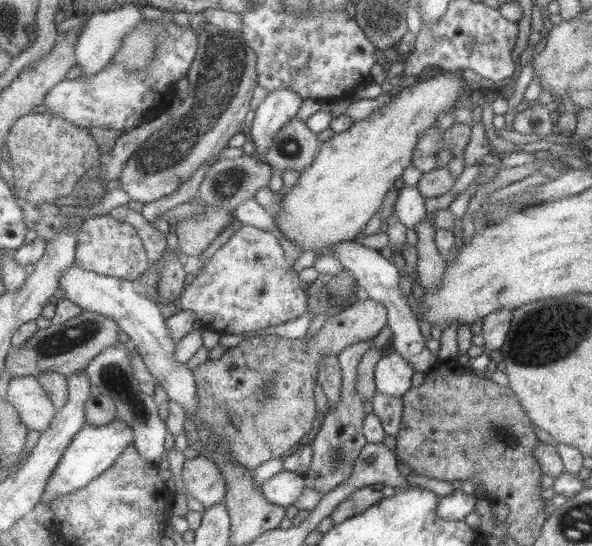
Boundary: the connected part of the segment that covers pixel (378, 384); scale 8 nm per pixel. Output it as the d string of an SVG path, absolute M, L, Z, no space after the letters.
M387 353L380 357L373 371L375 389L381 394L404 395L413 384L416 371L398 353Z

